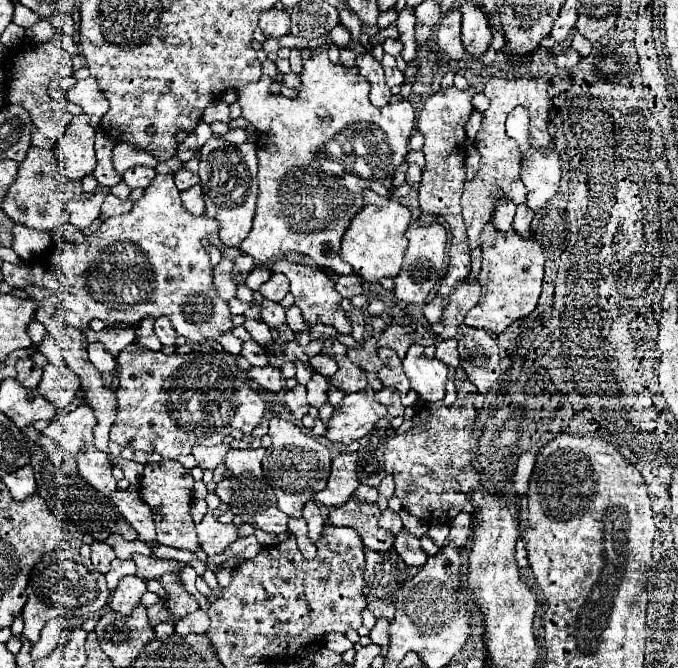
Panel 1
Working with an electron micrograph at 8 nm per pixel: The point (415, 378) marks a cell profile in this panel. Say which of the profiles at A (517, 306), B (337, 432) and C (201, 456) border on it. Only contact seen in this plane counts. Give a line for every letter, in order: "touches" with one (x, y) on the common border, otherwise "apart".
A: apart
B: apart
C: apart

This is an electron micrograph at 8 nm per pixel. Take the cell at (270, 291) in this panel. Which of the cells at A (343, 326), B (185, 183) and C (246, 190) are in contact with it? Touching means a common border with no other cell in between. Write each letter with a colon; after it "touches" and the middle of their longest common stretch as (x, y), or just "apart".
A: touches (286, 277)
B: apart
C: apart

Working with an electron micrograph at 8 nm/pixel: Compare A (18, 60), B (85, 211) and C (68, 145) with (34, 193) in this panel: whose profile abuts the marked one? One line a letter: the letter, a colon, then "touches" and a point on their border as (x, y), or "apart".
A: touches (41, 148)
B: touches (67, 203)
C: touches (57, 169)

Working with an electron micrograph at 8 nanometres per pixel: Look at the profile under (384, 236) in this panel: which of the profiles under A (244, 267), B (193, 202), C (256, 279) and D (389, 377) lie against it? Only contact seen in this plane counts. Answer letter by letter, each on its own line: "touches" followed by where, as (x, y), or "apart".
A: apart
B: apart
C: apart
D: apart

